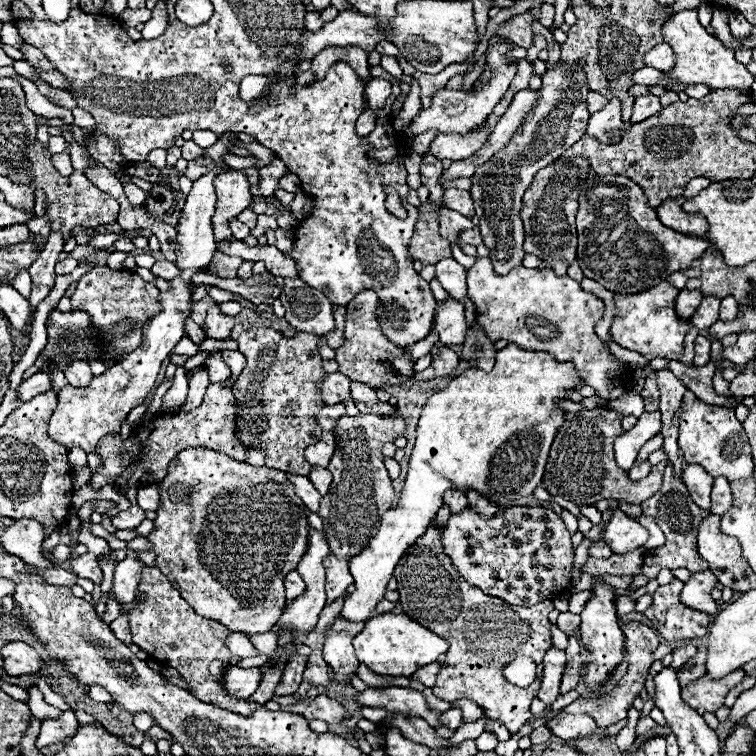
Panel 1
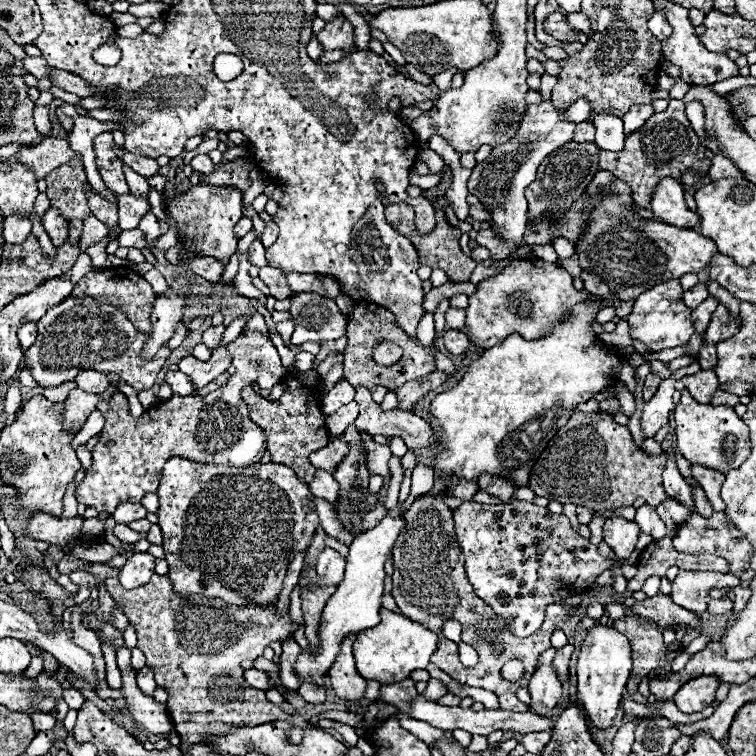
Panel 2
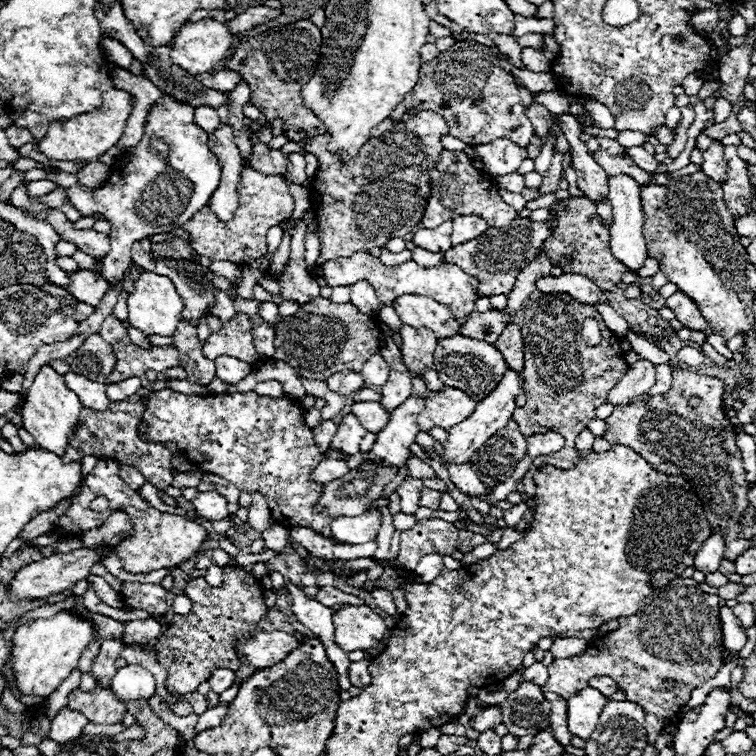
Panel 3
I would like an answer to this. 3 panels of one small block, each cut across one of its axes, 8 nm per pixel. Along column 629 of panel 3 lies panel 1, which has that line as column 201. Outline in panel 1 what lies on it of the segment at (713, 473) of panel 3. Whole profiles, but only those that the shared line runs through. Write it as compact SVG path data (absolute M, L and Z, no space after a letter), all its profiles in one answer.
M210 384L204 396L204 402L200 404L200 408L184 414L178 410L170 410L170 412L162 412L162 414L154 414L154 418L150 422L144 422L142 426L138 426L128 440L122 440L120 434L116 436L106 436L100 442L100 452L96 452L98 456L102 456L102 464L98 466L98 472L92 476L92 488L100 490L106 484L114 484L118 488L120 494L124 494L126 490L130 490L132 486L142 488L148 484L160 484L160 480L164 480L170 462L176 458L178 452L182 452L184 448L210 448L216 450L220 454L226 454L238 462L246 462L246 450L242 444L238 444L236 440L236 410L234 410L236 398L232 394L232 388L224 388L222 384Z

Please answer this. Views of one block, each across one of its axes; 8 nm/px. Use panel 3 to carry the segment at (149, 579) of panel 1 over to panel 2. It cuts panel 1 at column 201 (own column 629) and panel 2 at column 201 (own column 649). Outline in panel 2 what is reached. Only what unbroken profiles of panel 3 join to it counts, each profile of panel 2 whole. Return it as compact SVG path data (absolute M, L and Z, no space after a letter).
M154 574L148 584L134 588L132 592L124 592L124 588L120 588L120 582L116 578L106 580L106 588L130 618L130 624L138 634L138 648L146 654L148 660L146 664L154 670L156 684L170 690L168 712L174 720L174 728L180 734L184 746L210 740L216 732L226 732L228 728L246 724L264 724L264 720L278 720L280 716L286 716L286 712L282 712L276 704L266 700L264 690L254 690L248 686L248 682L244 680L244 670L240 668L242 660L262 656L264 648L270 646L270 642L282 642L288 638L288 634L294 632L296 626L292 624L290 616L278 618L276 606L232 608L230 604L224 604L224 600L216 598L204 596L182 598L172 590L168 576L158 574Z

